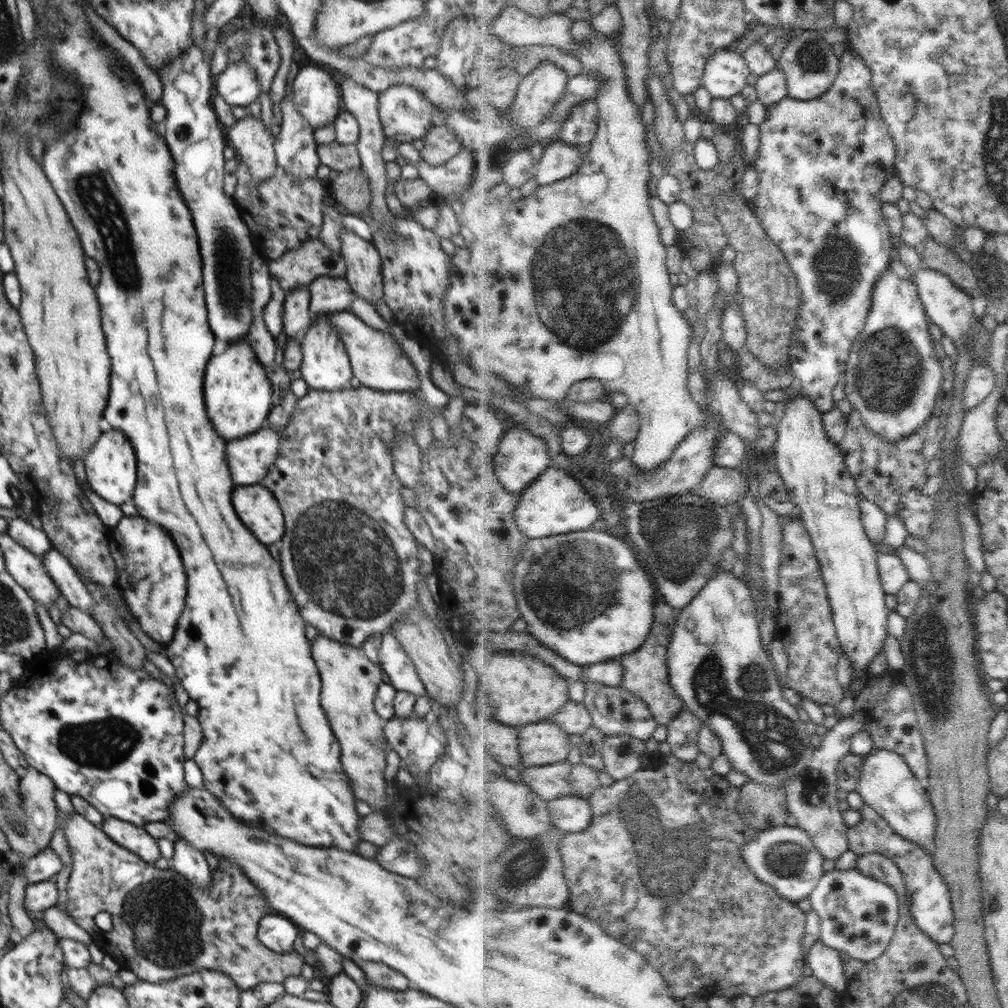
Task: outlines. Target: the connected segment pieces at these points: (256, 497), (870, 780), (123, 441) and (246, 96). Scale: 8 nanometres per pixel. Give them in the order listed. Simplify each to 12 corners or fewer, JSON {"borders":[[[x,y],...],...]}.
{"borders":[[[235,486],[240,521],[267,546],[279,544],[285,519],[270,489]],[[899,752],[867,755],[858,792],[892,828],[935,848],[937,813]],[[112,429],[84,455],[89,485],[120,507],[137,483],[130,439]],[[241,60],[214,80],[214,93],[230,106],[248,108],[261,88]]]}

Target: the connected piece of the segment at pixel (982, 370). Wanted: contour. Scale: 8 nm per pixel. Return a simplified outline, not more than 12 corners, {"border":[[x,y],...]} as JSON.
{"border":[[988,364],[974,366],[965,390],[966,412],[996,388]]}

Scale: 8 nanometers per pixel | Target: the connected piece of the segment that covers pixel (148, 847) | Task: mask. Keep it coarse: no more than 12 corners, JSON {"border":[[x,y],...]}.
{"border":[[106,817],[100,827],[118,846],[154,864],[156,839],[125,820]]}

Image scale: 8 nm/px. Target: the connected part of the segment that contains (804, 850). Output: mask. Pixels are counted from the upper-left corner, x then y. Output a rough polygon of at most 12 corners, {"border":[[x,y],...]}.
{"border":[[798,824],[761,831],[743,852],[750,869],[798,903],[826,858]]}

